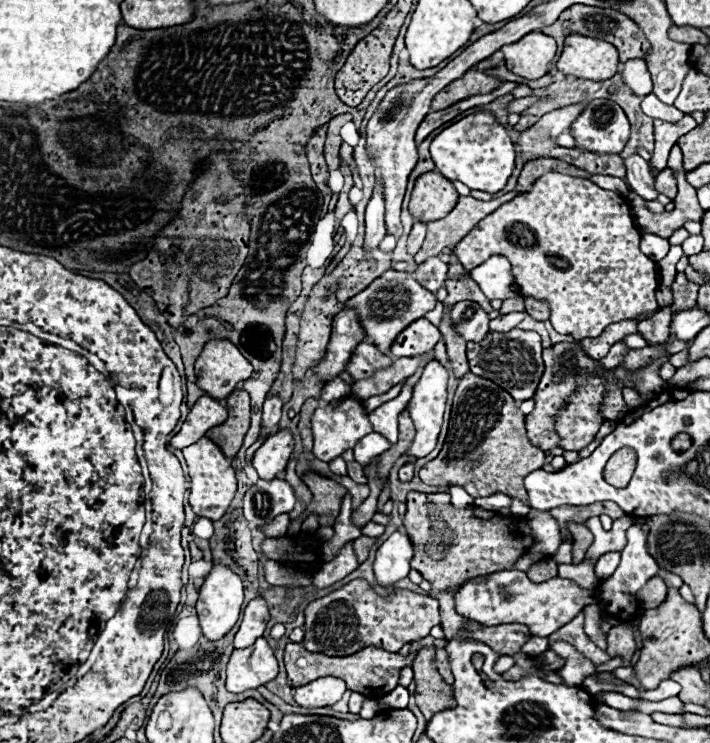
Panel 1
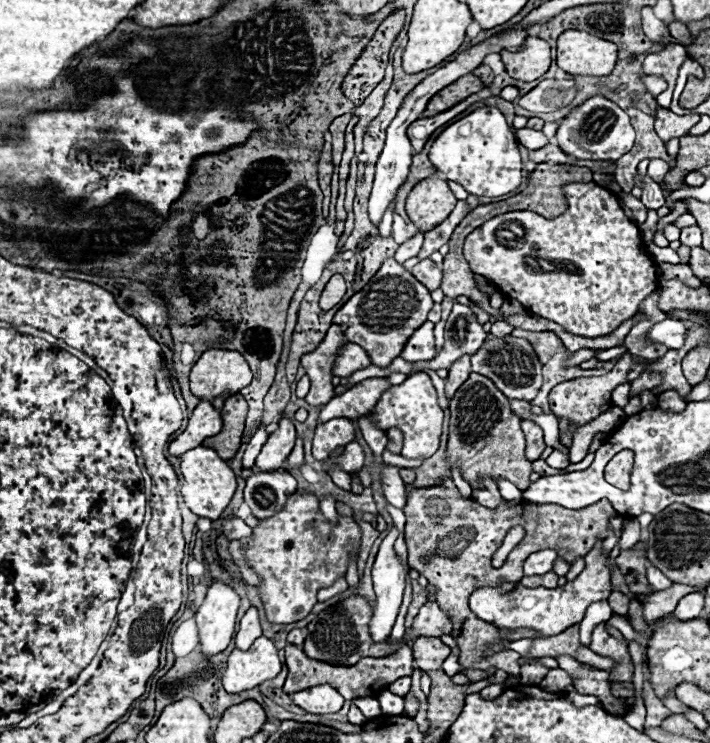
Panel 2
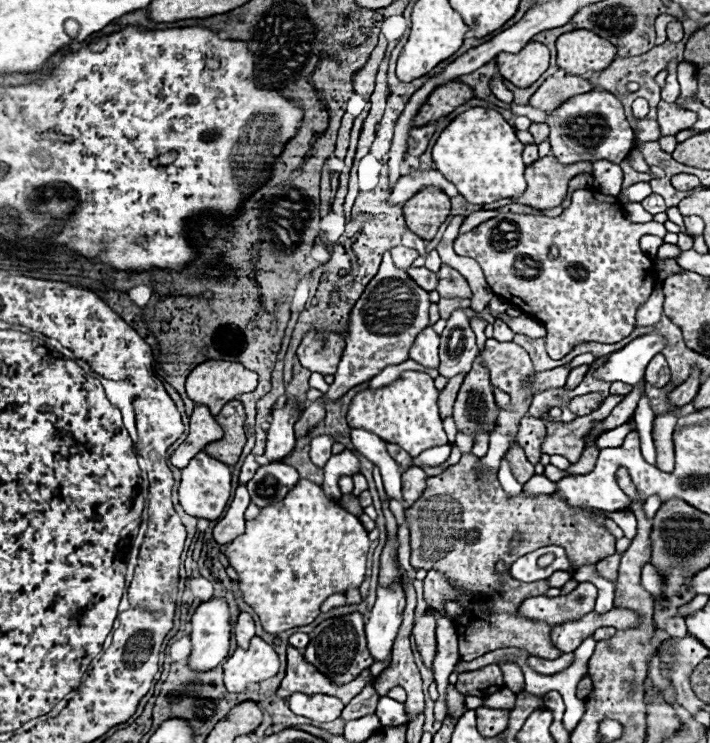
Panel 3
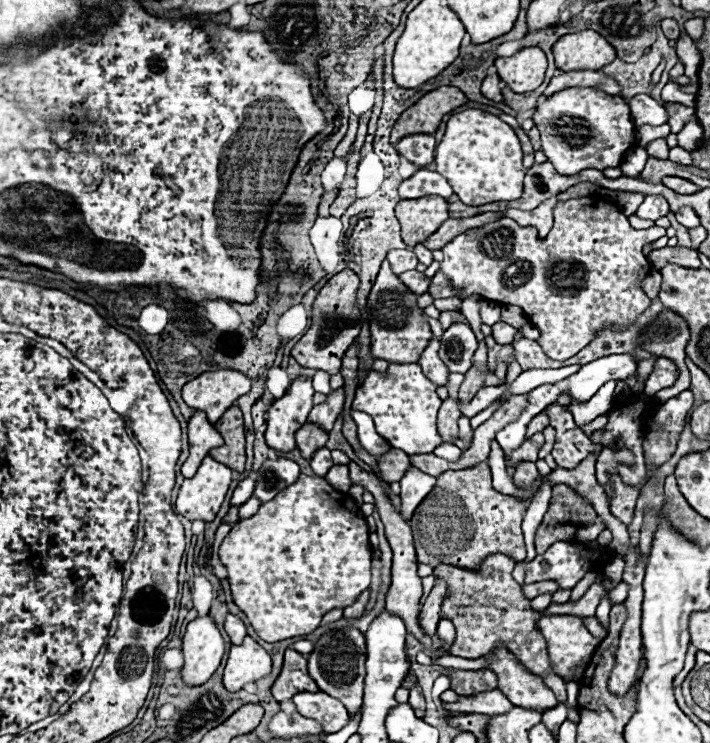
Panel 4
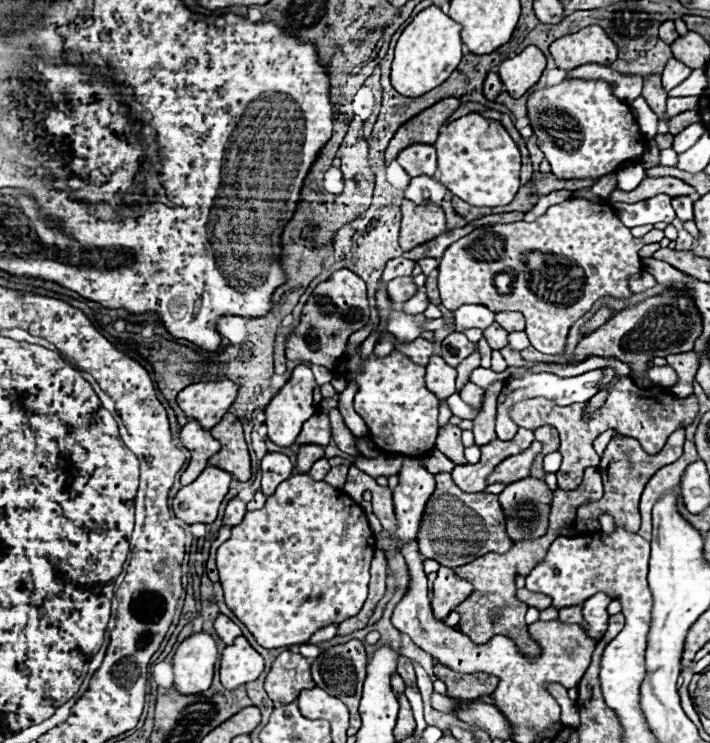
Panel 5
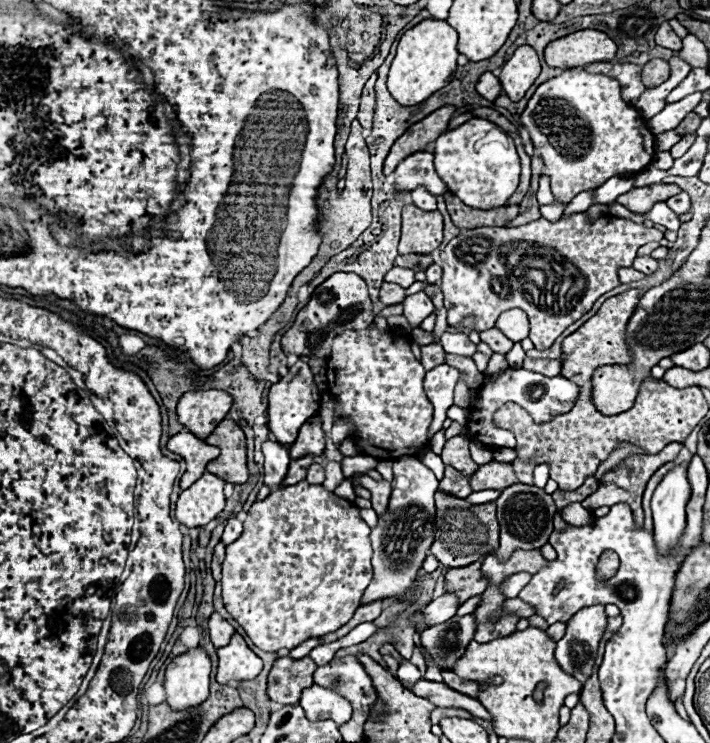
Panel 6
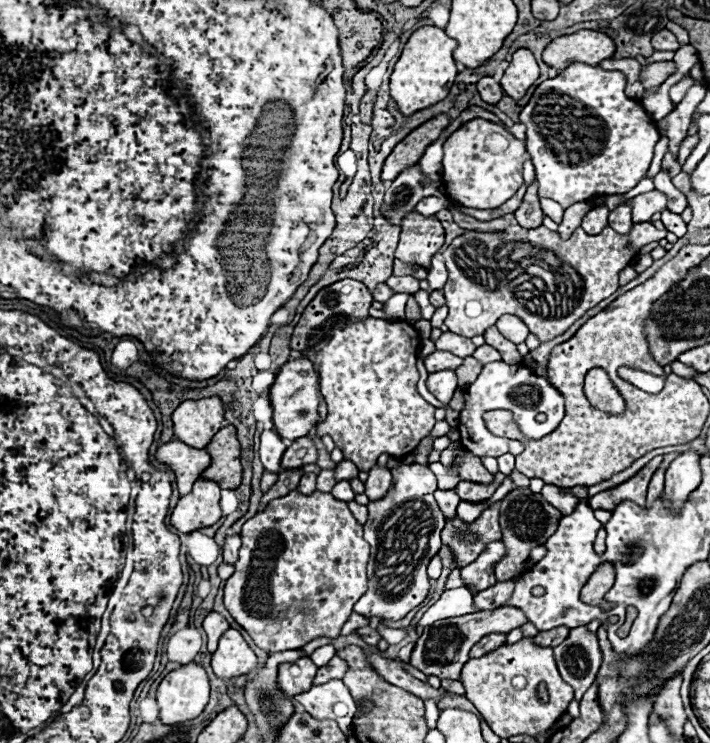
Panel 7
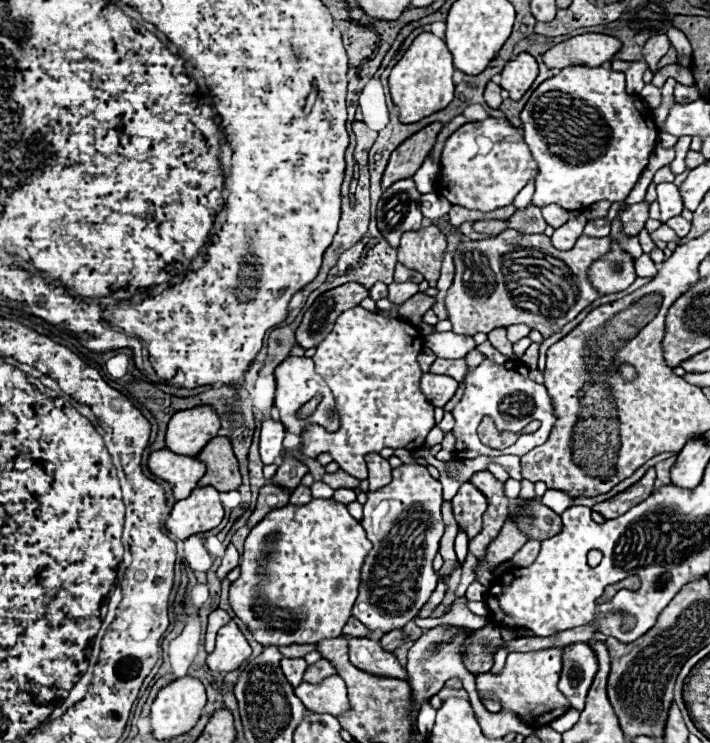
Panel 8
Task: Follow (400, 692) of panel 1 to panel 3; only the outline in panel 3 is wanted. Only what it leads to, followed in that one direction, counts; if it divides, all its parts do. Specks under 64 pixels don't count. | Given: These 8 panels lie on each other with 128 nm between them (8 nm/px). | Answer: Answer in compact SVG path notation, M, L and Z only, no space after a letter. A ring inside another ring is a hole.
M382 696L376 708L376 716L380 718L382 726L408 726L408 714L406 706L402 702L396 702L388 696Z

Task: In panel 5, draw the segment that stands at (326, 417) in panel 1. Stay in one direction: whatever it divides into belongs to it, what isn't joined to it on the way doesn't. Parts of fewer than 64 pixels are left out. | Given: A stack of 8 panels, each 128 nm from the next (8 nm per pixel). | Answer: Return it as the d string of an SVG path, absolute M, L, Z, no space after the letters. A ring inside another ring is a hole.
M320 458L318 462L314 462L314 466L310 468L310 478L324 478L326 476L326 472L330 470L330 464L328 464L328 460L326 458Z

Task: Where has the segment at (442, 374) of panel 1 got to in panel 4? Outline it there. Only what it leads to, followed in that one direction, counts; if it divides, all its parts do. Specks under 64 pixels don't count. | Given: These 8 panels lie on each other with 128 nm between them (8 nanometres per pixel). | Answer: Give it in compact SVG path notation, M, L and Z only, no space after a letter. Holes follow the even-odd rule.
M390 364L386 372L370 370L362 386L358 386L352 410L360 410L372 416L376 432L398 450L406 454L430 454L442 444L436 432L436 414L442 400L436 394L436 386L422 374L418 364Z

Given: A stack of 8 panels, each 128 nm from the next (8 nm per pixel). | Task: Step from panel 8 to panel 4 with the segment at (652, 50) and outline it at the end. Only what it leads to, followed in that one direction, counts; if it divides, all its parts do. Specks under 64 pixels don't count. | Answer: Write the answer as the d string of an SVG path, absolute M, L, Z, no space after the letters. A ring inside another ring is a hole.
M672 18L662 20L662 22L660 22L660 28L662 28L662 32L664 32L664 36L666 36L668 40L676 40L678 34L680 34L680 26L678 26L678 22L672 20Z

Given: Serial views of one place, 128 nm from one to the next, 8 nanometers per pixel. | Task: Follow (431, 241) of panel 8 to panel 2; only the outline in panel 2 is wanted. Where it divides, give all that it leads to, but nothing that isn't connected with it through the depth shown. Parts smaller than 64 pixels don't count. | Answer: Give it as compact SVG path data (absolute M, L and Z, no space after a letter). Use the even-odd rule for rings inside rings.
M430 176L412 188L406 200L406 212L410 222L418 230L426 232L430 226L438 226L438 222L448 218L454 202L458 200L450 192L448 184L436 176Z

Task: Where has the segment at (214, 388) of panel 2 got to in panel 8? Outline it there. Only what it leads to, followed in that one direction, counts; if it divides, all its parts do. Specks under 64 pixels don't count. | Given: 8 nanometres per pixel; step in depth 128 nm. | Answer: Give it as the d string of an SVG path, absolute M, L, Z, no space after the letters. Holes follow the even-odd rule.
M196 406L180 410L172 416L166 430L166 448L176 454L196 456L210 438L216 438L220 430L220 418L210 406Z

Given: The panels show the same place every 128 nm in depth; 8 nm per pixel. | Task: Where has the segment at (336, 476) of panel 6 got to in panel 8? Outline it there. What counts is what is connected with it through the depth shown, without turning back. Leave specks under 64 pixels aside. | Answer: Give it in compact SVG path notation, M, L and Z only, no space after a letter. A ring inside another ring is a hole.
M314 482L310 486L310 490L312 490L312 498L324 498L324 500L328 500L334 494L334 490L330 486L326 486L324 482Z

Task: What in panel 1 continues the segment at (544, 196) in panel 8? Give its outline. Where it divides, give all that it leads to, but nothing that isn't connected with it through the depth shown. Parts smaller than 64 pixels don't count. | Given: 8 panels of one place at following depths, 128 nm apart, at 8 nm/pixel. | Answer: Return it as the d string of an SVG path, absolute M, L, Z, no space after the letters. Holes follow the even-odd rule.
M592 100L586 104L586 110L570 126L570 134L576 140L576 148L594 150L598 154L620 154L630 138L630 124L626 114L616 102L610 100Z

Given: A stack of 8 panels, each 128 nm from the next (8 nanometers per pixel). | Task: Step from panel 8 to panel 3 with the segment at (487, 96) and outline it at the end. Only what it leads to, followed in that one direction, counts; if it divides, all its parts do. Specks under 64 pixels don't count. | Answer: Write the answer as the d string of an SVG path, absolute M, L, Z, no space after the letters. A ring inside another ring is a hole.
M492 78L492 80L490 80L490 90L492 90L492 94L494 94L498 100L502 100L502 102L506 102L506 104L512 102L512 92L504 86L504 82L502 82L500 78Z

